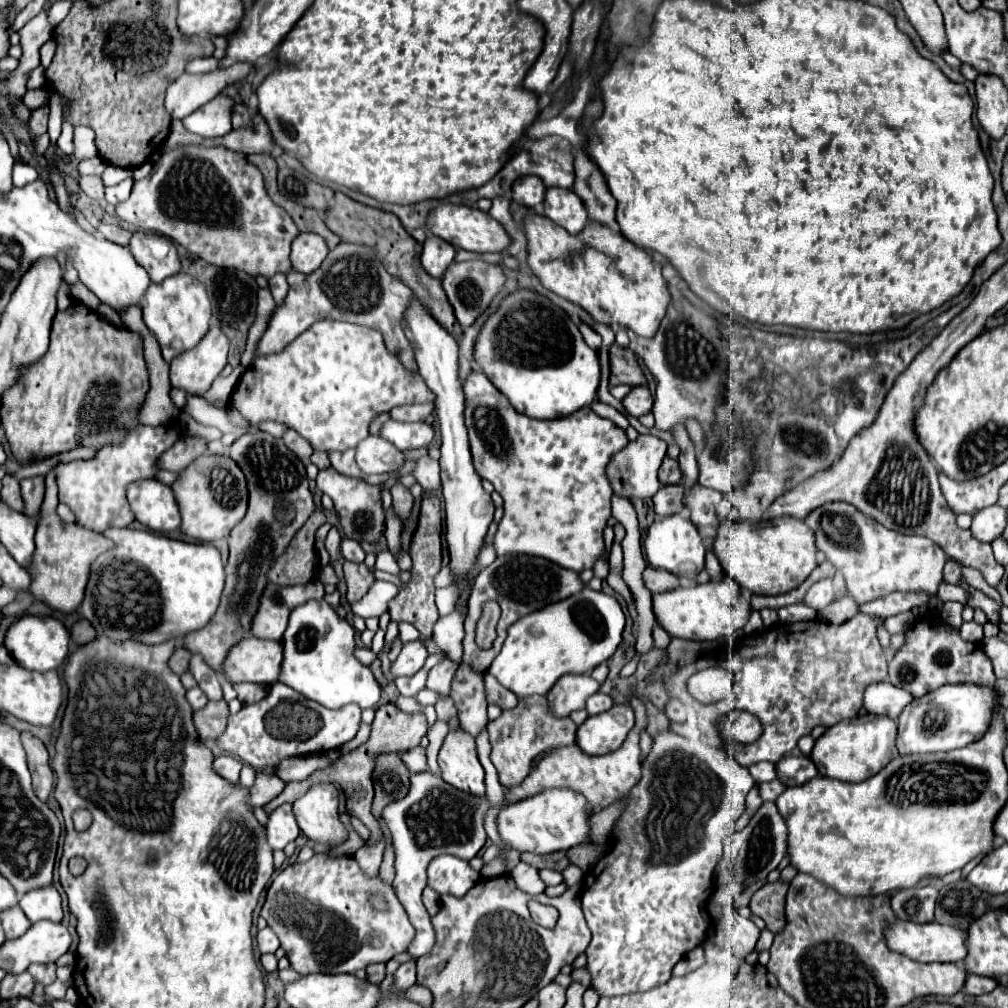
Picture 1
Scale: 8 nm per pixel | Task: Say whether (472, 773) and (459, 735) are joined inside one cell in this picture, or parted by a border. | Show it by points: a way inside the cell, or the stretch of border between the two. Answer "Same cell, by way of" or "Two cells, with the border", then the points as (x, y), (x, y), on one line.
Same cell, by way of (469, 769)

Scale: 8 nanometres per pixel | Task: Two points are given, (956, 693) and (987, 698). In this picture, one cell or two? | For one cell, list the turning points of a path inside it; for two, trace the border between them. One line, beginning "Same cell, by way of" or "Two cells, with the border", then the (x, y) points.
Same cell, by way of (972, 699)

